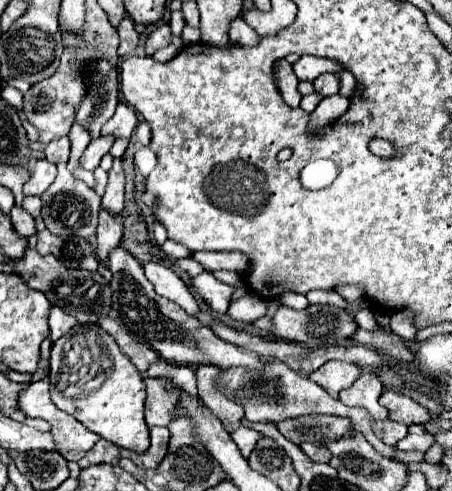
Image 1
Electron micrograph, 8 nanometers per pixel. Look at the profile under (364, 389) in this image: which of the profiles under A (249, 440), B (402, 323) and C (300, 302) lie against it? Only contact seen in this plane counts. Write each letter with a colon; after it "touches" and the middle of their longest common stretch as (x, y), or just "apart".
A: apart
B: apart
C: apart

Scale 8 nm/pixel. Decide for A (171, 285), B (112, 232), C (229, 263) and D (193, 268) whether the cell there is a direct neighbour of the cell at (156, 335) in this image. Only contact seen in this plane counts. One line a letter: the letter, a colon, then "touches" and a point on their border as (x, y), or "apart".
A: touches (163, 295)
B: touches (110, 251)
C: apart
D: apart

